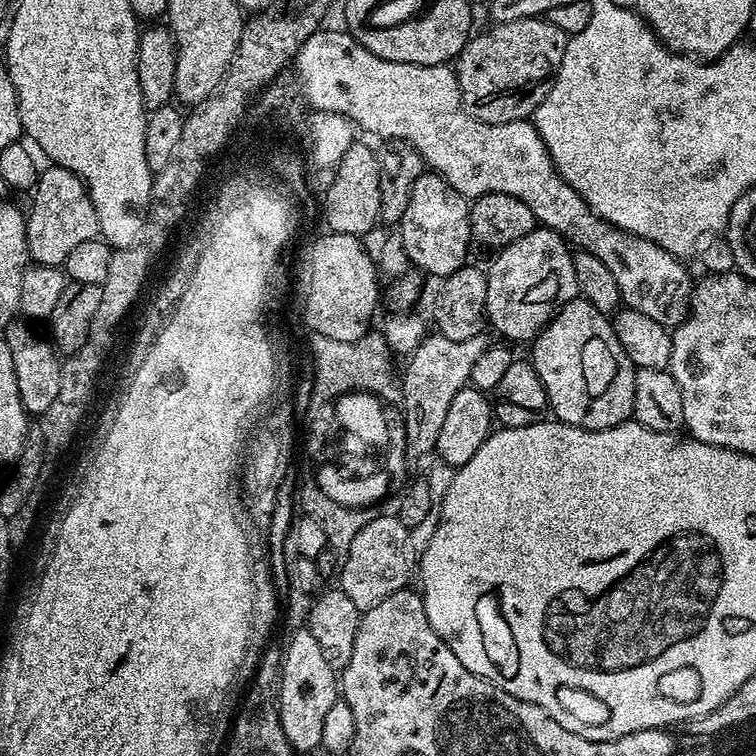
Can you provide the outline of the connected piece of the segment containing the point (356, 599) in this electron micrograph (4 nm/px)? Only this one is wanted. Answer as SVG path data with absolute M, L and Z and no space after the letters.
M379 514L373 521L358 531L351 542L347 553L342 556L342 563L339 565L338 584L339 591L346 594L346 598L350 598L350 602L354 602L354 606L358 606L361 610L367 610L378 606L378 602L382 602L382 598L390 598L390 594L394 594L398 590L409 587L408 581L408 556L410 557L410 530L402 524L396 514Z

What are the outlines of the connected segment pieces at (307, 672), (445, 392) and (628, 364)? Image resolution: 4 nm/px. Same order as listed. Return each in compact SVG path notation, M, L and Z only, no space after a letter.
M307 626L295 629L288 640L288 649L282 652L282 663L280 666L280 721L282 730L286 730L286 738L290 738L290 746L294 746L297 753L317 751L322 742L322 725L330 706L338 699L338 672L337 669L326 662L314 634L310 634Z
M428 334L407 357L408 365L402 368L404 396L398 407L404 418L404 446L409 457L435 453L438 430L442 430L450 398L469 383L474 362L478 362L480 355L486 354L490 347L486 337L481 334L465 340L451 340L439 334Z
M577 298L562 306L531 341L530 348L531 366L546 390L555 419L597 432L616 428L631 417L637 367L622 350L611 319L589 300Z

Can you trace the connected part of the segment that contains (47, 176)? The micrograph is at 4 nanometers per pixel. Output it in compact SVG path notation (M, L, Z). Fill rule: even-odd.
M59 166L44 168L30 196L32 209L26 212L26 238L28 255L37 265L63 265L70 250L74 250L81 242L90 242L100 236L98 214L88 193L88 185L70 170Z

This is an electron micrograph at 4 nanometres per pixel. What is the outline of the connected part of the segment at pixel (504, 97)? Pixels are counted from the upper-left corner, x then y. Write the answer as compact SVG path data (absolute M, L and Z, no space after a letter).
M538 16L491 27L489 32L477 31L454 61L464 108L487 124L527 120L550 94L569 37Z

